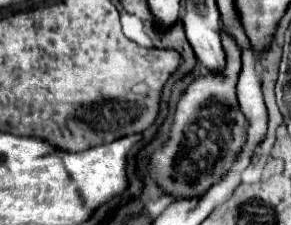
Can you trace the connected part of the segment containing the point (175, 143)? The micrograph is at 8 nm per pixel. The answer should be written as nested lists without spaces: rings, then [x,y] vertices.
[[[224,25],[220,27],[220,37],[226,53],[224,69],[200,75],[184,89],[180,101],[176,103],[166,143],[148,157],[152,181],[162,189],[162,193],[172,195],[174,201],[202,197],[226,175],[230,165],[242,153],[246,141],[248,119],[242,115],[236,97],[236,81],[242,69],[242,49],[232,35],[226,33]]]

